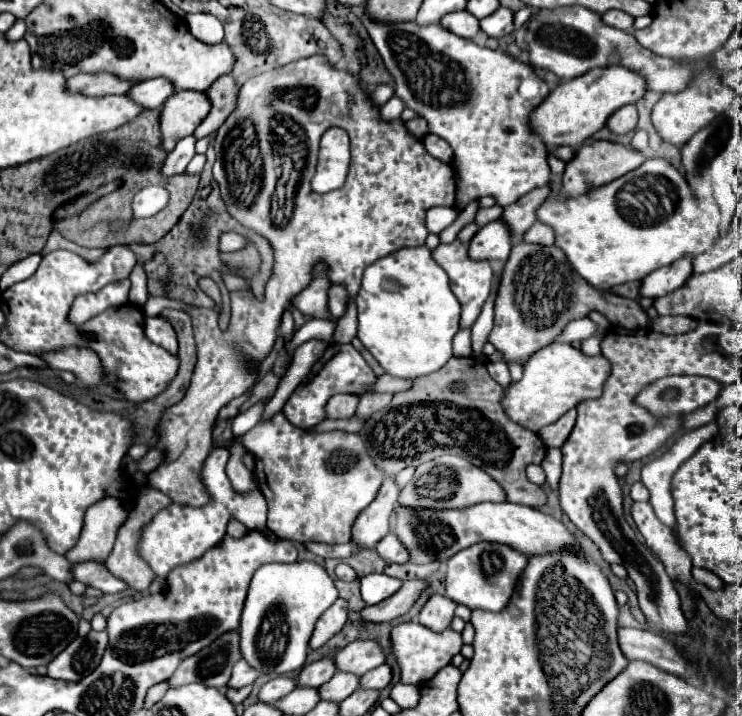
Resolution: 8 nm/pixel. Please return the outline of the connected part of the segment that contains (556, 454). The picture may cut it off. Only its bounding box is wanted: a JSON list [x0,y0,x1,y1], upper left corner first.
[541,448,561,490]

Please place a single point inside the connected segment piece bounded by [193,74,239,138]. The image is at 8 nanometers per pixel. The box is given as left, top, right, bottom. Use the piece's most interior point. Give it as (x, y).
(223, 94)

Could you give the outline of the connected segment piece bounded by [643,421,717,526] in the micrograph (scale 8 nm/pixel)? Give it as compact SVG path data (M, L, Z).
M711 422L703 428L685 432L663 456L655 458L643 468L643 484L651 492L651 506L663 524L673 526L673 498L671 498L671 476L675 470L693 456L701 444L705 444L709 438L717 436L717 423Z

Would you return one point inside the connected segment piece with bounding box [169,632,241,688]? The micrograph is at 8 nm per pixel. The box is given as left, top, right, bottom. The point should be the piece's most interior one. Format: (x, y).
(212, 666)

